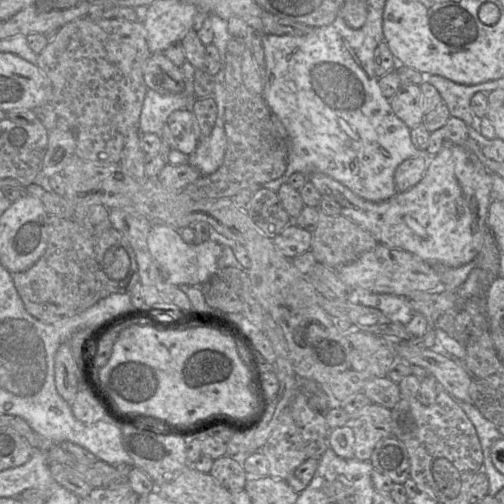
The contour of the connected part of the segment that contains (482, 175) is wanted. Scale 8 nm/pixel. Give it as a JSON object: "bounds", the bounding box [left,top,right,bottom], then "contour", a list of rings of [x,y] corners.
{"bounds":[308,143,494,268],"contour":[[[444,143],[442,149],[428,160],[423,178],[405,192],[397,192],[382,202],[371,202],[357,196],[340,182],[321,173],[308,175],[322,198],[331,198],[340,205],[340,215],[369,232],[378,243],[390,248],[408,251],[427,263],[439,263],[456,268],[475,260],[481,248],[489,203],[494,197],[491,173],[477,168],[469,158],[469,151],[453,143]]]}

